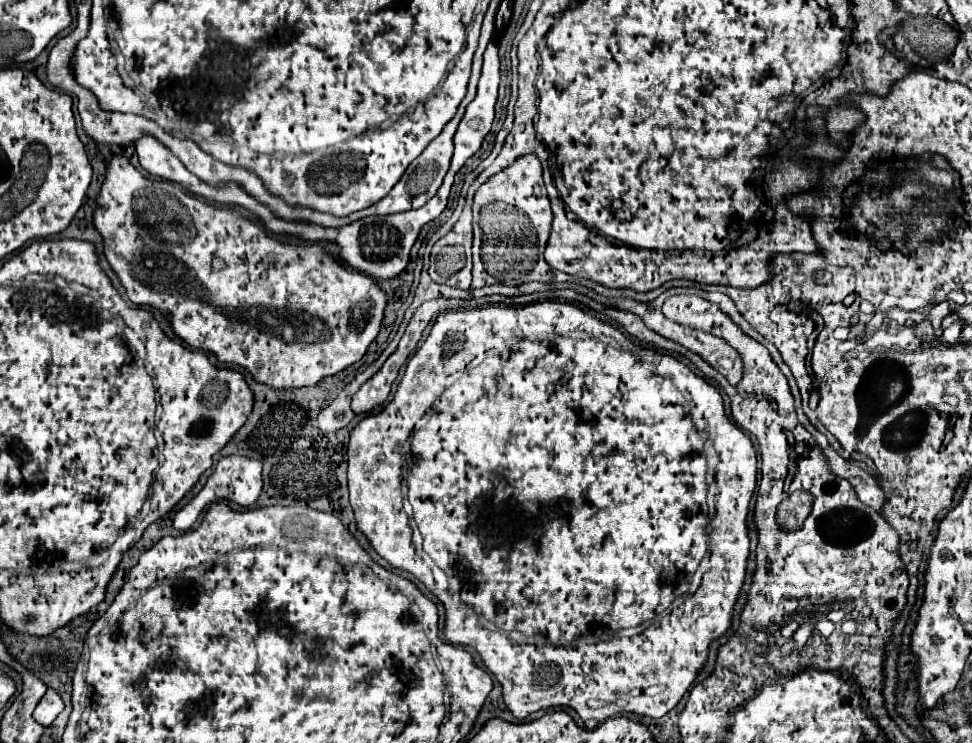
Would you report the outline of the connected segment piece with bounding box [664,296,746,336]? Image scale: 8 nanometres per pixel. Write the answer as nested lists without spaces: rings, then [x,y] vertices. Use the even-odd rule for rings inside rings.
[[[672,296],[664,302],[664,316],[682,326],[692,326],[716,336],[746,336],[712,302],[700,296]]]

